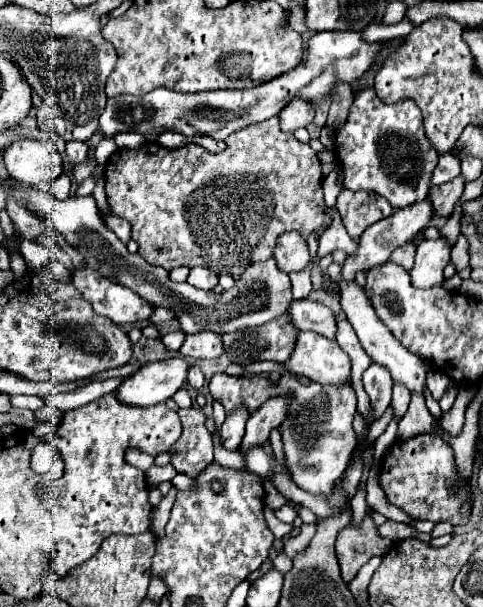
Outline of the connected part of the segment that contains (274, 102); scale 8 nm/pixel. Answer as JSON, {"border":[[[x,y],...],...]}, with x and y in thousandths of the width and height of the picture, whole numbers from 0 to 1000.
{"border":[[[656,53],[636,69],[636,99],[619,105],[611,115],[536,138],[511,148],[445,148],[445,152],[400,152],[375,155],[346,145],[325,145],[300,158],[251,155],[242,161],[222,161],[217,185],[209,188],[209,214],[230,224],[242,217],[371,217],[383,224],[395,221],[429,221],[445,231],[466,231],[491,211],[507,204],[528,204],[573,191],[582,178],[594,175],[607,161],[627,161],[648,168],[652,161],[669,161],[685,155],[694,135],[735,135],[747,129],[772,99],[781,96],[785,72],[760,72],[747,66],[747,53]]]}

